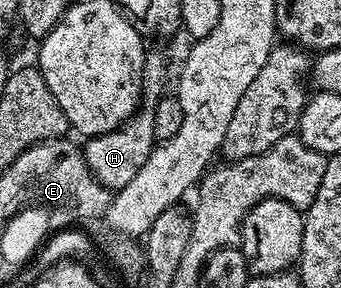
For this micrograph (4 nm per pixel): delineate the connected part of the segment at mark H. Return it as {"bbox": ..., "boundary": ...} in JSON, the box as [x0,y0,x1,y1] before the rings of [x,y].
{"bbox":[82,52,167,192],"boundary":[[[154,52],[147,53],[146,67],[142,73],[142,102],[146,103],[135,112],[123,126],[107,134],[98,134],[94,138],[86,138],[82,146],[82,155],[97,182],[111,192],[125,188],[130,181],[144,168],[144,160],[155,148],[154,140],[154,108],[153,104],[164,97],[162,88],[166,84],[167,59]]]}

